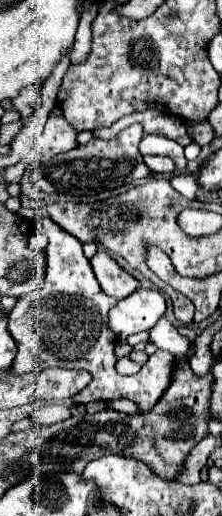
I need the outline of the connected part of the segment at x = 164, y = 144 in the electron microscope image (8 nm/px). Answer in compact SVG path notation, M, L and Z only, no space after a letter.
M153 133L153 135L145 135L141 139L141 155L167 155L173 159L173 163L177 165L179 171L183 171L187 167L187 159L183 155L183 147L165 137L163 133Z

